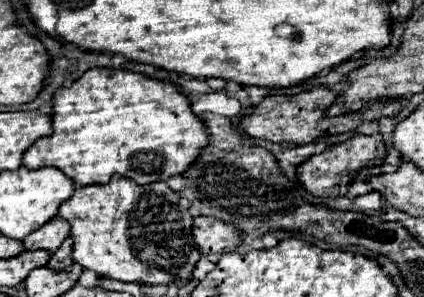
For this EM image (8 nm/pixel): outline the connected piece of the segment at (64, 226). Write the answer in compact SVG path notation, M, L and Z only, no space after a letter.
M56 216L52 218L52 222L48 222L48 226L42 226L40 230L28 234L28 238L24 238L22 242L26 250L56 252L68 236L70 236L70 224L64 218Z

